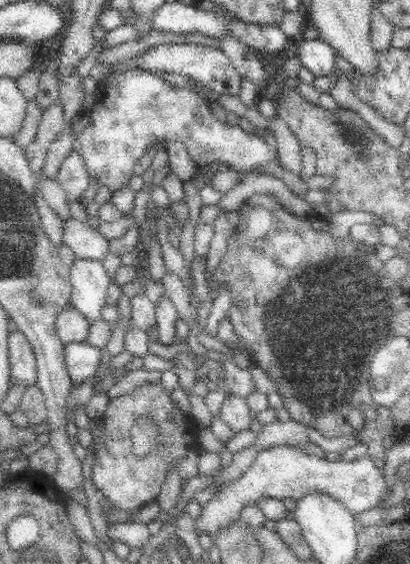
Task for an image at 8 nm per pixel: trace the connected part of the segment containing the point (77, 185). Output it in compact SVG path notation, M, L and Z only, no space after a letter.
M72 151L61 162L56 181L63 188L69 203L79 201L90 183L90 178L83 158L76 151Z

